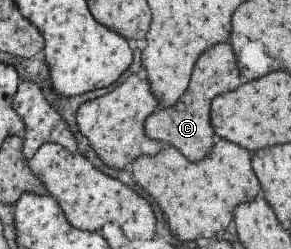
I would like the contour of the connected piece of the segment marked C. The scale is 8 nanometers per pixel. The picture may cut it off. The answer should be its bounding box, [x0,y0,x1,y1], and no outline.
[144,42,239,162]

